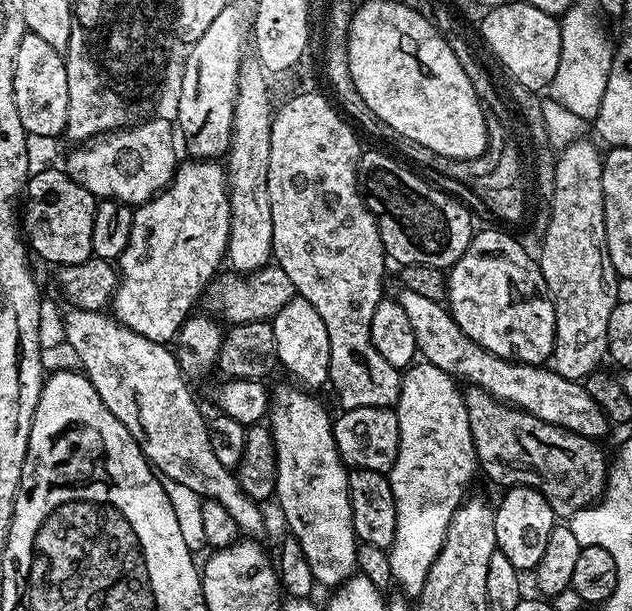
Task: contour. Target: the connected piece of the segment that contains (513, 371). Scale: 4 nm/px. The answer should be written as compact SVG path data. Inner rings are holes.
M404 289L398 292L395 302L411 320L417 350L424 362L443 369L458 381L466 379L466 384L483 388L501 403L519 407L551 425L566 427L588 439L604 440L604 435L611 430L610 421L603 409L580 382L559 377L559 373L545 365L513 363L509 359L500 359L498 355L492 355L487 349L483 349L483 345L471 341L471 337L467 337L467 333L459 329L444 302L436 303L420 293Z

